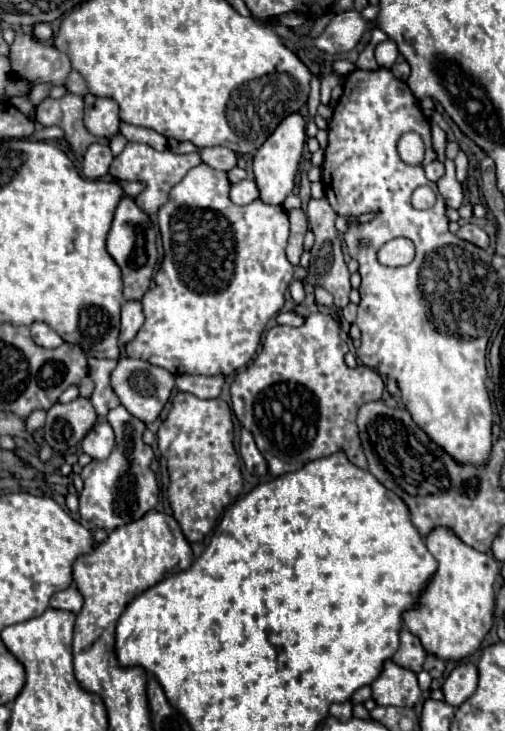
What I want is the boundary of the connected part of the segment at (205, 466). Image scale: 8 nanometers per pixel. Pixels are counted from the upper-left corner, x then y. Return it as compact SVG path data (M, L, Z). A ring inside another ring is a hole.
M186 392L176 394L168 418L160 424L158 450L168 464L168 500L188 542L202 540L226 506L242 492L242 472L232 444L232 432L230 406L224 400L200 400Z

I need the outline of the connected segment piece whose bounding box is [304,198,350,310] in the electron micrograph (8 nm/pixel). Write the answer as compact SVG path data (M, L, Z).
M320 198L320 200L310 200L308 202L308 220L310 220L310 228L316 236L316 242L310 250L312 258L310 258L310 264L306 268L306 278L304 282L312 284L314 288L324 288L328 290L332 296L334 296L334 306L340 310L344 308L350 300L348 300L348 294L350 294L350 272L346 268L346 262L344 262L344 256L342 256L342 242L340 242L340 236L334 228L334 220L336 220L336 212L330 208L328 200L326 198Z

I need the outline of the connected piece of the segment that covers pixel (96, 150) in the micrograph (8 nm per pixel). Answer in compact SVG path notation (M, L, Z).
M92 144L82 160L82 172L86 178L102 178L108 174L108 166L112 162L112 152L108 146L100 146L100 144Z

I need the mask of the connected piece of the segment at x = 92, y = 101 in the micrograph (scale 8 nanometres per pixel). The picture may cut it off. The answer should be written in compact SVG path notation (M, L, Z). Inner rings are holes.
M92 94L84 96L86 108L84 108L84 124L94 136L106 136L114 138L118 134L120 118L118 118L118 106L112 98L98 98Z

